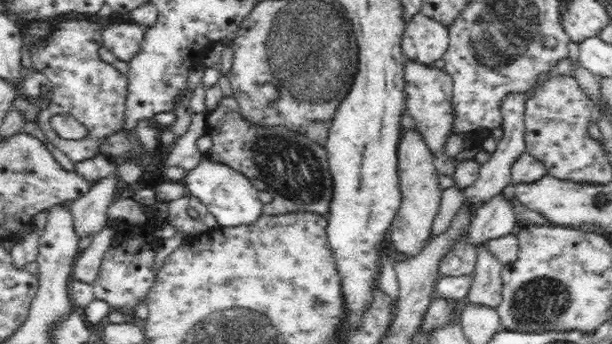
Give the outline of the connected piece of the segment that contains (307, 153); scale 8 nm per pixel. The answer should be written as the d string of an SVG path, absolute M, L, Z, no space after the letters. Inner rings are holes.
M224 96L212 110L205 112L205 123L207 128L203 135L211 137L212 144L205 154L207 160L238 170L260 191L280 194L281 200L285 202L285 214L303 211L327 216L333 189L324 146L282 124L252 124L241 114L238 100L230 96Z

